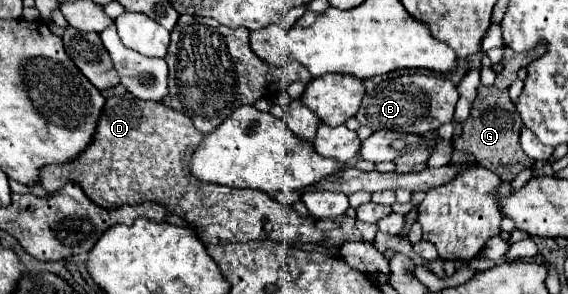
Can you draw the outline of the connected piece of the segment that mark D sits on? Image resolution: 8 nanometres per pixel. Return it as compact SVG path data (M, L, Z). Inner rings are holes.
M115 95L105 101L103 113L97 121L97 129L89 147L79 153L73 161L63 165L45 165L39 169L39 185L45 191L57 191L61 183L69 179L75 181L83 193L101 207L117 207L117 205L139 205L145 201L163 203L171 213L183 217L195 231L201 235L203 243L229 243L239 237L239 241L255 241L255 239L279 239L289 243L319 243L325 239L323 231L313 227L309 217L301 217L297 211L281 205L277 199L269 197L259 189L231 189L213 183L201 183L189 175L189 155L197 143L201 143L203 133L199 133L191 119L179 111L173 111L157 101L139 101L129 95Z

